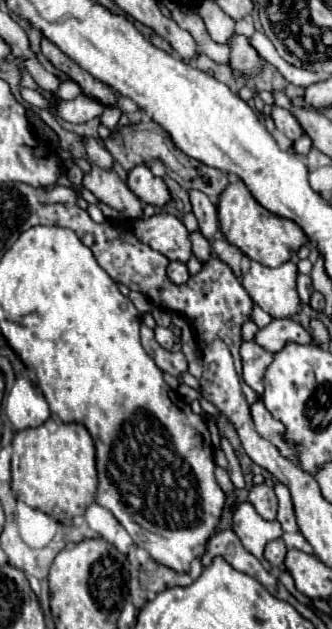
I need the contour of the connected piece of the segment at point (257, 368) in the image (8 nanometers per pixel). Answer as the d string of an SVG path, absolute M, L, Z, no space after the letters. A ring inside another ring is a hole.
M255 340L241 344L241 358L243 358L243 380L257 392L263 392L263 376L267 366L273 362L273 354L261 348Z

